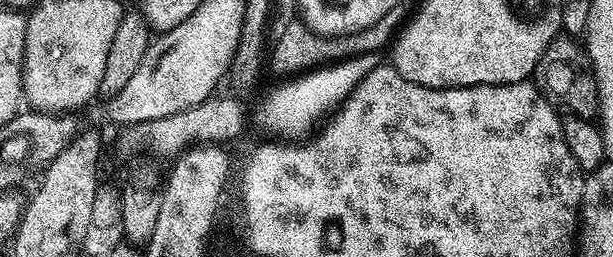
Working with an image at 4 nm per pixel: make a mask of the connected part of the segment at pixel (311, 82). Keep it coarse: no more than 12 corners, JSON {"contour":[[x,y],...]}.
{"contour":[[378,55],[354,56],[281,80],[256,121],[303,138],[349,97]]}

